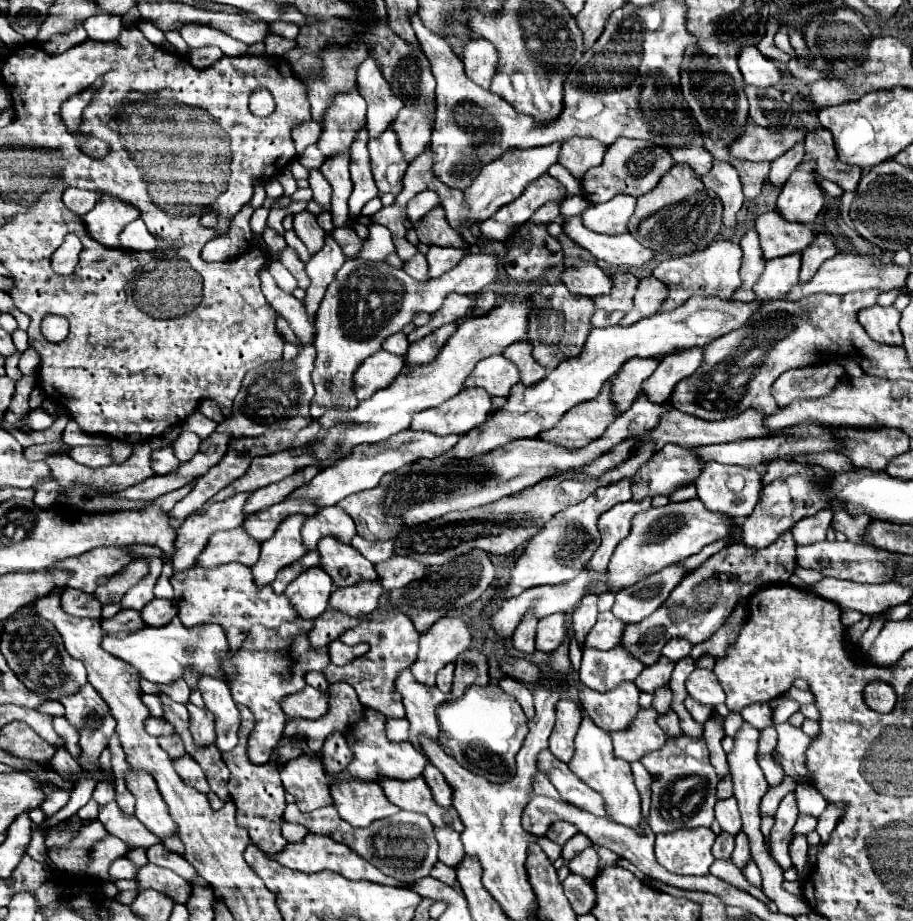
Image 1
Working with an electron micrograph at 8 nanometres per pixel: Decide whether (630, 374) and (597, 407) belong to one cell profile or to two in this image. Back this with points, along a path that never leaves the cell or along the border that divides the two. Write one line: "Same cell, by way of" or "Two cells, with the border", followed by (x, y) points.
Two cells, with the border (615, 376), (614, 383), (612, 384), (612, 400), (614, 400), (615, 403), (617, 403), (618, 410), (621, 413)

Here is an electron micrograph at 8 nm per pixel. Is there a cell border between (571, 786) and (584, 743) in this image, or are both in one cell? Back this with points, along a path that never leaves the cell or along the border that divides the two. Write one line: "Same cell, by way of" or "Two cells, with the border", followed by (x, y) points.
Two cells, with the border (568, 763), (570, 770), (582, 782), (585, 782), (590, 788), (602, 794), (610, 819)

